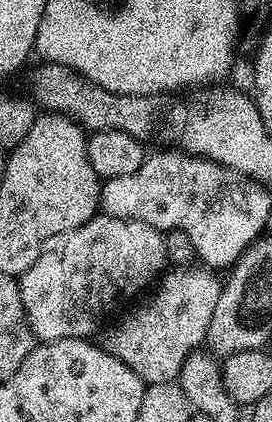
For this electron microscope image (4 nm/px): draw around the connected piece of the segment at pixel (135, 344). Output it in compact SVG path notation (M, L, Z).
M202 264L175 268L170 272L164 273L154 289L135 304L140 306L132 305L116 326L108 325L102 331L103 350L117 356L121 364L133 368L133 372L137 372L145 384L161 384L178 379L187 357L206 343L209 320L213 320L217 296L221 296L223 291L220 275Z

